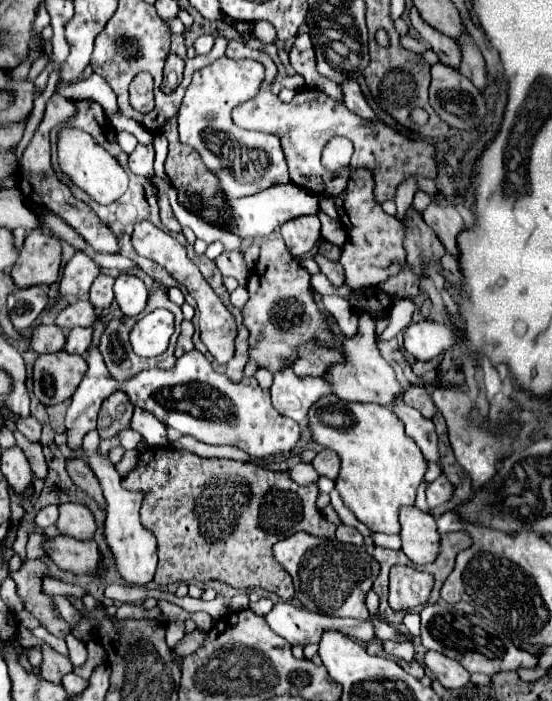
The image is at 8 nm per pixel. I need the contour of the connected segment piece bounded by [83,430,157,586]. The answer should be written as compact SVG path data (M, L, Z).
M91 430L85 434L83 438L83 452L85 458L93 470L93 474L97 476L101 488L103 488L103 496L107 500L107 526L105 526L105 538L107 544L115 556L117 562L117 570L121 574L121 578L129 584L129 586L145 586L153 580L155 574L155 566L157 566L157 544L155 544L155 536L147 530L141 528L141 520L139 520L139 506L143 496L137 492L129 492L121 486L121 476L115 470L113 463L106 457L100 456L99 452L99 434L97 430Z

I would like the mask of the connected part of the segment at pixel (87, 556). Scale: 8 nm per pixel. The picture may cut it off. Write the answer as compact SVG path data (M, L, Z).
M69 536L47 538L41 544L43 552L63 570L73 574L91 574L99 572L101 558L95 540L73 540Z

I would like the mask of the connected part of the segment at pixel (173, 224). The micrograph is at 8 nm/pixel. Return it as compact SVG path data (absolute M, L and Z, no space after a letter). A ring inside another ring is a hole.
M163 194L161 198L159 198L159 206L161 206L161 220L163 220L163 225L169 232L182 232L182 226L178 222L173 210L170 206L168 197Z

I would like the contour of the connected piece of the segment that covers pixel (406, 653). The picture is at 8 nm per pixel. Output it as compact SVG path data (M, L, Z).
M387 640L387 642L383 642L383 648L385 648L387 654L397 656L405 662L413 660L413 644L411 642L391 642L391 640Z

